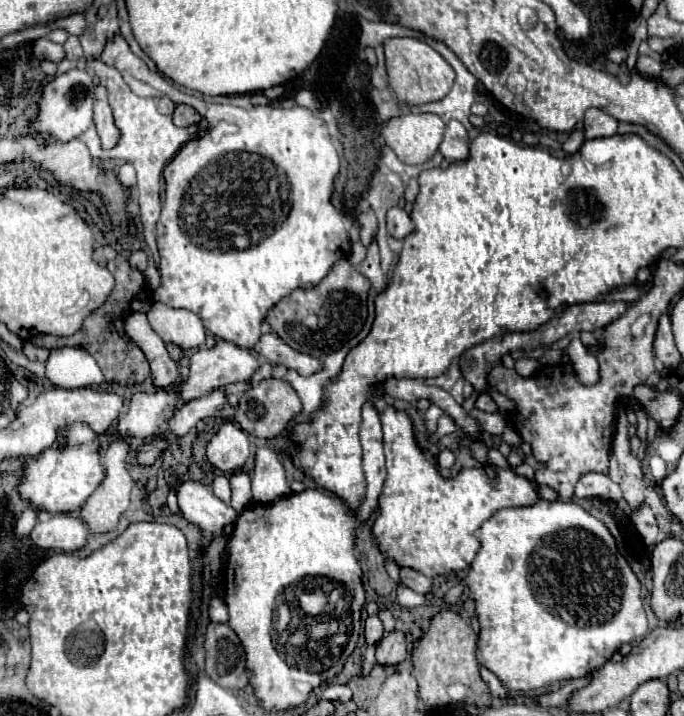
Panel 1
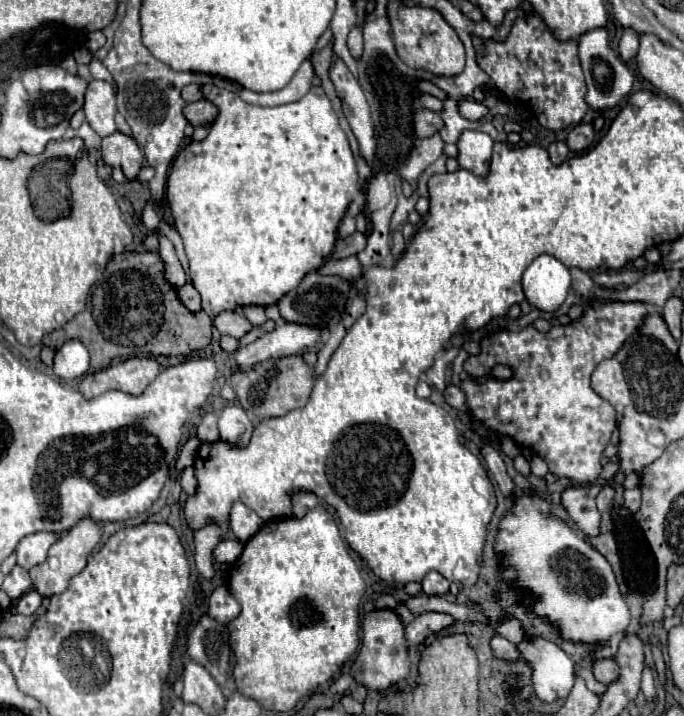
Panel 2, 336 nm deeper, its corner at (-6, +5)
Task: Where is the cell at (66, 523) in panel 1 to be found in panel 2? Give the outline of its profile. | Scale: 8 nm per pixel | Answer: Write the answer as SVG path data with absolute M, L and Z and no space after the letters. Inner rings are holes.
M35 532L31 536L25 536L17 546L17 564L27 570L41 564L55 542L57 538L53 532Z

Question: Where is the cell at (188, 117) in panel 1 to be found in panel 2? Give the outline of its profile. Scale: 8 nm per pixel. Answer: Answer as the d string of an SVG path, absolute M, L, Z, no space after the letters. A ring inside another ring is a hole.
M199 100L199 102L187 104L183 114L193 126L209 126L217 116L217 108L207 100Z

